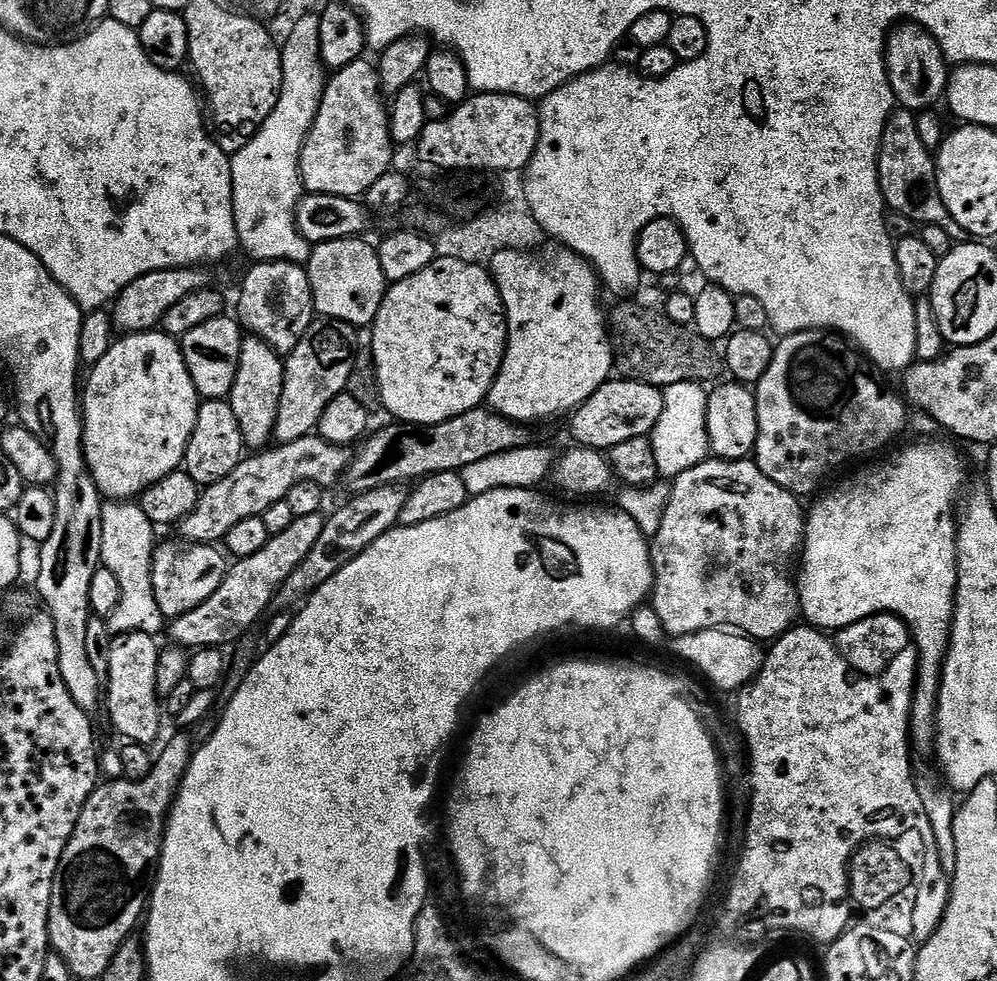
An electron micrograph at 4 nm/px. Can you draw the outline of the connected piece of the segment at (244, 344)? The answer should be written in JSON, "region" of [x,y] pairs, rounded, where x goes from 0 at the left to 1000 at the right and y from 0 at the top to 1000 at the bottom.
{"region":[[[246,341],[241,349],[239,381],[233,394],[231,411],[235,418],[235,426],[239,426],[243,446],[250,458],[265,459],[270,456],[277,438],[277,427],[283,410],[284,392],[285,367],[282,360],[276,359],[260,343]]]}

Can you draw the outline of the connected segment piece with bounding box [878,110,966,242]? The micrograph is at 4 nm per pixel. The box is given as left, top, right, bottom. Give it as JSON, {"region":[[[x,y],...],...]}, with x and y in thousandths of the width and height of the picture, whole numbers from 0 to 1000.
{"region":[[[899,112],[891,119],[891,127],[887,129],[887,140],[883,143],[883,193],[887,199],[887,207],[894,215],[903,216],[920,229],[941,230],[953,239],[956,247],[968,244],[969,239],[957,226],[957,222],[949,214],[939,189],[939,169],[937,159],[922,144],[920,119],[911,112]]]}

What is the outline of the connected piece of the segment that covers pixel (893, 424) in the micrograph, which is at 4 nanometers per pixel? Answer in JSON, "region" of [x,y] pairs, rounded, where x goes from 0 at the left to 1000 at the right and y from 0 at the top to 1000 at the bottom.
{"region":[[[813,334],[807,338],[789,339],[783,347],[786,348],[777,352],[768,381],[764,381],[762,390],[756,396],[760,424],[756,472],[772,491],[795,502],[800,508],[807,508],[842,473],[885,460],[906,438],[912,417],[902,403],[899,405],[890,400],[871,380],[868,364],[848,344],[834,336]]]}

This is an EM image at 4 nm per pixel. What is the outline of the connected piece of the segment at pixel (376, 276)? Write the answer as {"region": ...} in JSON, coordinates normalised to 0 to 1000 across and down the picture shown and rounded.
{"region":[[[365,243],[325,245],[313,254],[307,270],[313,293],[313,313],[322,323],[342,326],[354,332],[372,331],[385,307],[387,286],[381,258]]]}

